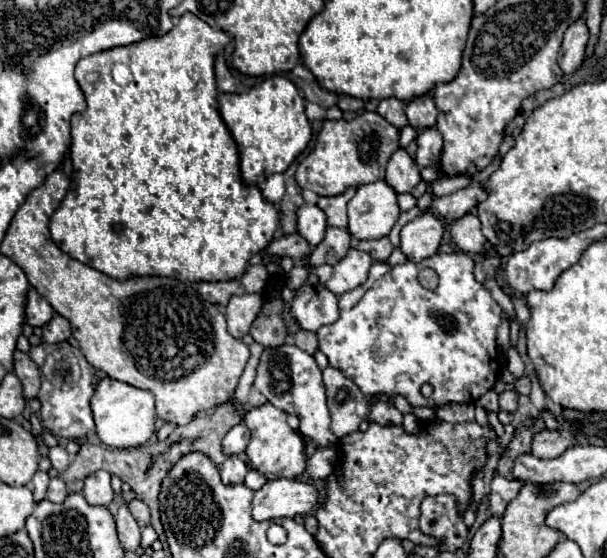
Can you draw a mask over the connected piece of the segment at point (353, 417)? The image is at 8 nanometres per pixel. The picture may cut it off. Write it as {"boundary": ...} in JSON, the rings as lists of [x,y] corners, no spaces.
{"boundary":[[[326,368],[324,386],[328,394],[328,410],[332,416],[332,432],[338,438],[344,438],[358,430],[360,422],[368,414],[368,404],[360,392],[360,388],[336,368]]]}

